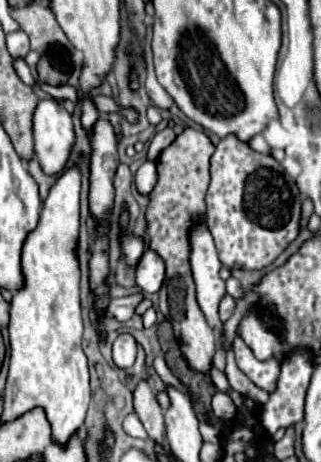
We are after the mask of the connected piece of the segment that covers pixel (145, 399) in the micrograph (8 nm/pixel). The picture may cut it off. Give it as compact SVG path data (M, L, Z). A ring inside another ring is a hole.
M140 380L136 384L132 396L134 396L134 400L132 400L134 412L140 416L146 432L150 434L152 440L162 444L162 440L164 440L164 416L162 416L160 404L156 400L156 392L148 384L148 380Z

